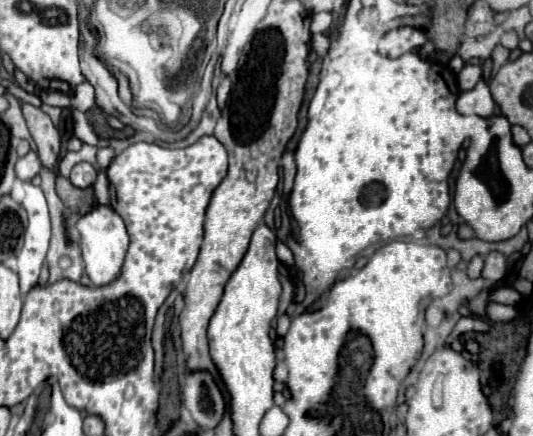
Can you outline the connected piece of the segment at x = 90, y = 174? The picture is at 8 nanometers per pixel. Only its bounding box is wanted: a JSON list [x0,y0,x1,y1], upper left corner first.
[69,163,97,189]

